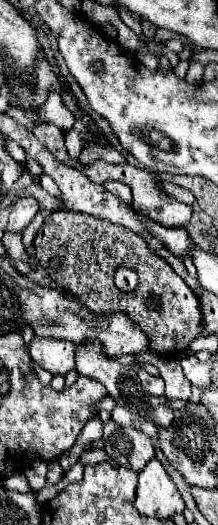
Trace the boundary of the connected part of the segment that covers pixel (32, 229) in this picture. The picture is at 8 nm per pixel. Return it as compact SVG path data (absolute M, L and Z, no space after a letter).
M37 213L37 217L23 229L23 245L25 245L25 249L27 249L29 255L33 253L33 240L35 239L35 235L37 235L37 229L41 225L43 225L43 217Z

